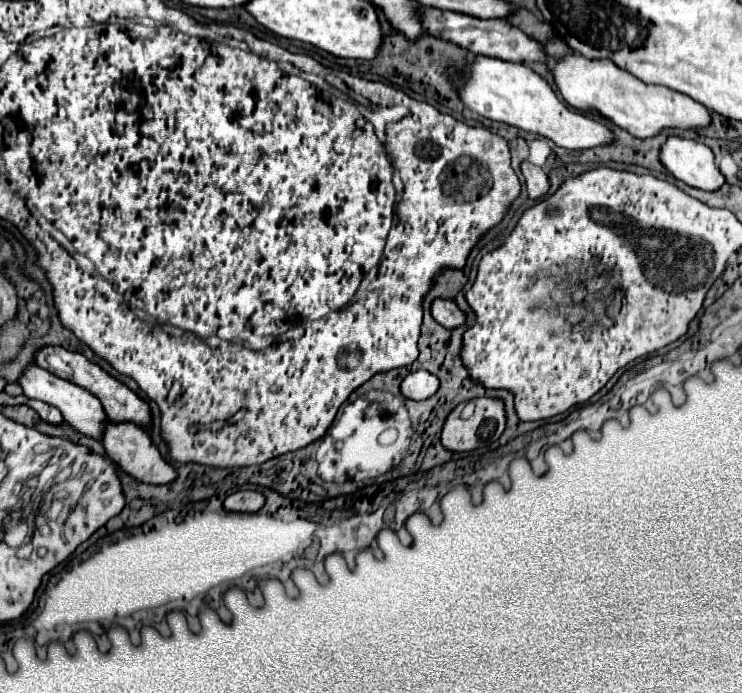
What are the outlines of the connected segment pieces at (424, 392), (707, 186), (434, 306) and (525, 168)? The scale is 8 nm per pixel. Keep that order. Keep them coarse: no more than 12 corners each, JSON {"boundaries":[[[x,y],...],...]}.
{"boundaries":[[[427,370],[411,372],[401,392],[411,400],[427,400],[439,380]],[[671,136],[661,162],[691,188],[725,184],[711,148]],[[433,300],[431,316],[445,328],[465,322],[453,300]],[[523,160],[529,198],[547,194],[549,180],[539,166]]]}

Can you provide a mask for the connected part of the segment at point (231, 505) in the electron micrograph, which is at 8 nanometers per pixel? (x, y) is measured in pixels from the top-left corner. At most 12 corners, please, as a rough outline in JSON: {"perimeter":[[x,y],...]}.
{"perimeter":[[235,492],[225,498],[229,512],[257,512],[265,504],[261,492]]}

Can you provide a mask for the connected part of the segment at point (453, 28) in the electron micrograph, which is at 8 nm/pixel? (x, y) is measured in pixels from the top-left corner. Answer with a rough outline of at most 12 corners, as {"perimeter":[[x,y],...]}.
{"perimeter":[[425,8],[431,36],[505,62],[547,60],[507,20]]}

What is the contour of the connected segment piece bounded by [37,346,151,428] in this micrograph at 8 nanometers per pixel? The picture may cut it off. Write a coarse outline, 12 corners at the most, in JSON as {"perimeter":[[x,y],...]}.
{"perimeter":[[45,346],[37,364],[97,396],[111,422],[151,426],[149,404],[81,352]]}

